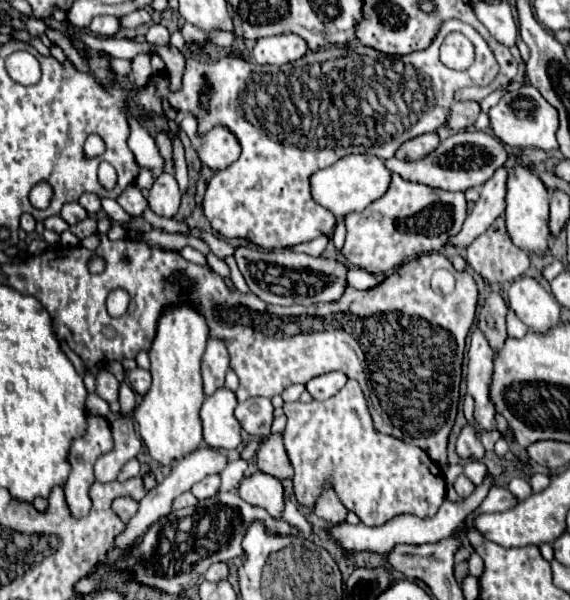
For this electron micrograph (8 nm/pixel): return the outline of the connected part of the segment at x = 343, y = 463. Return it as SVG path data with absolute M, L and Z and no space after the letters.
M347 380L333 398L323 402L283 404L283 412L287 416L283 444L295 468L295 496L303 506L313 508L321 490L331 482L341 502L367 526L381 526L393 514L417 514L423 518L437 514L445 500L443 470L425 450L373 428L373 418L357 380Z

